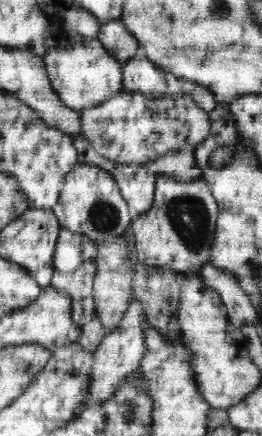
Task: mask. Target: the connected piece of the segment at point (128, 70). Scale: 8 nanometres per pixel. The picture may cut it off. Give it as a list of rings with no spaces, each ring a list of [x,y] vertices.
[[[136,56],[122,64],[123,88],[136,91],[150,98],[162,96],[188,96],[206,112],[212,112],[217,102],[206,87],[191,80],[178,79],[174,74],[161,70],[146,57]]]

